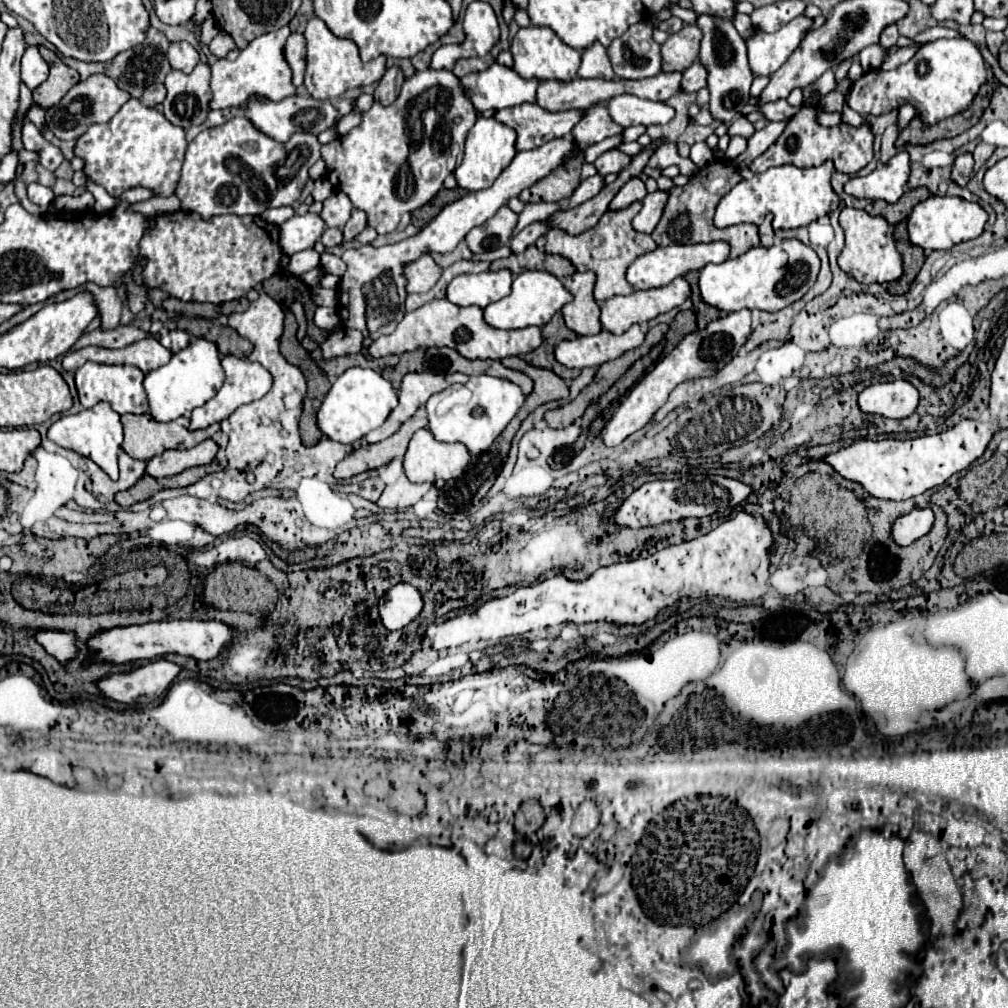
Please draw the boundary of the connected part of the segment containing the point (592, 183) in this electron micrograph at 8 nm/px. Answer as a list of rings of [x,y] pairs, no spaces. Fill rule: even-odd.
[[[599,173],[581,181],[581,185],[575,189],[575,193],[569,199],[569,207],[577,207],[577,205],[593,199],[603,189],[603,185],[605,185],[605,181],[603,181],[603,175],[599,175]]]

